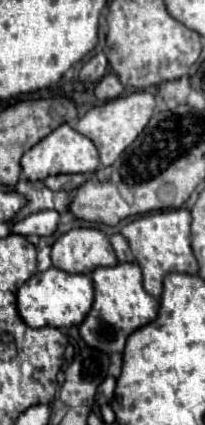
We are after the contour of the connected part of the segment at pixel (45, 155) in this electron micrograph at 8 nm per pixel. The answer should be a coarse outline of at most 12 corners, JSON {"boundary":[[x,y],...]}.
{"boundary":[[66,123],[22,157],[30,181],[92,173],[94,143]]}

